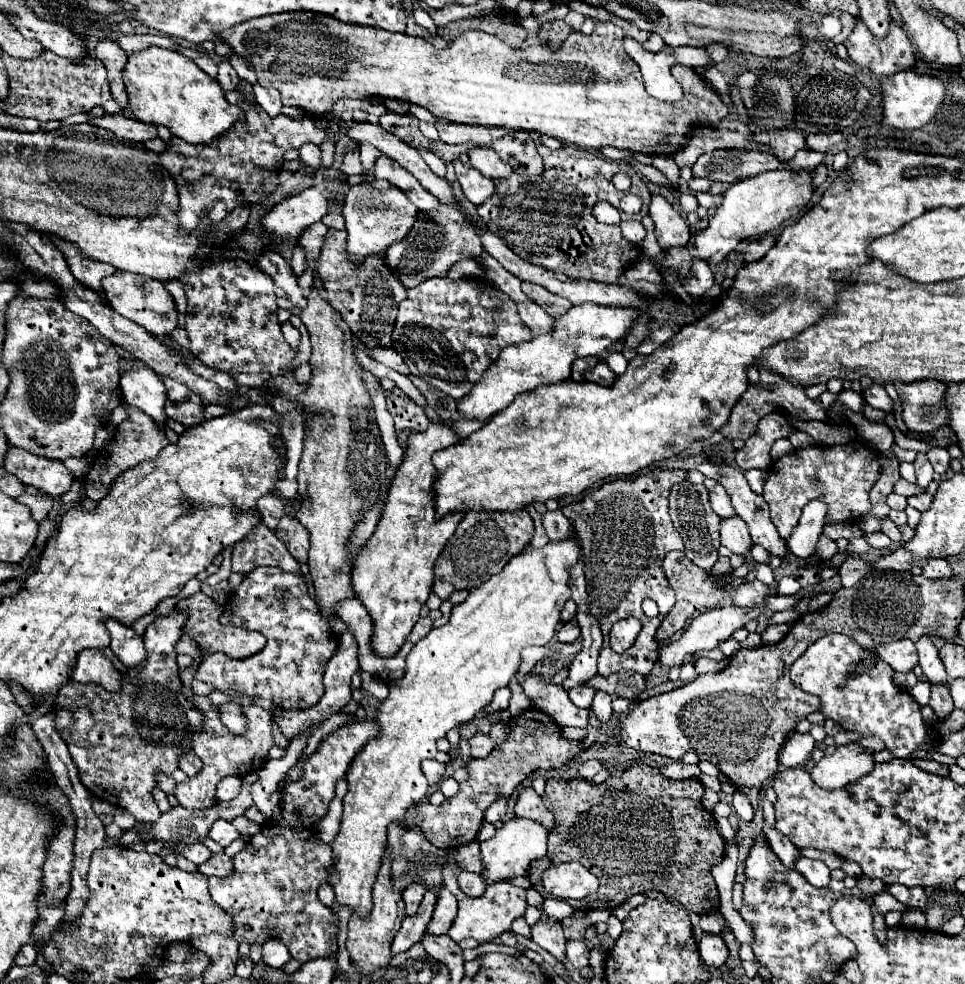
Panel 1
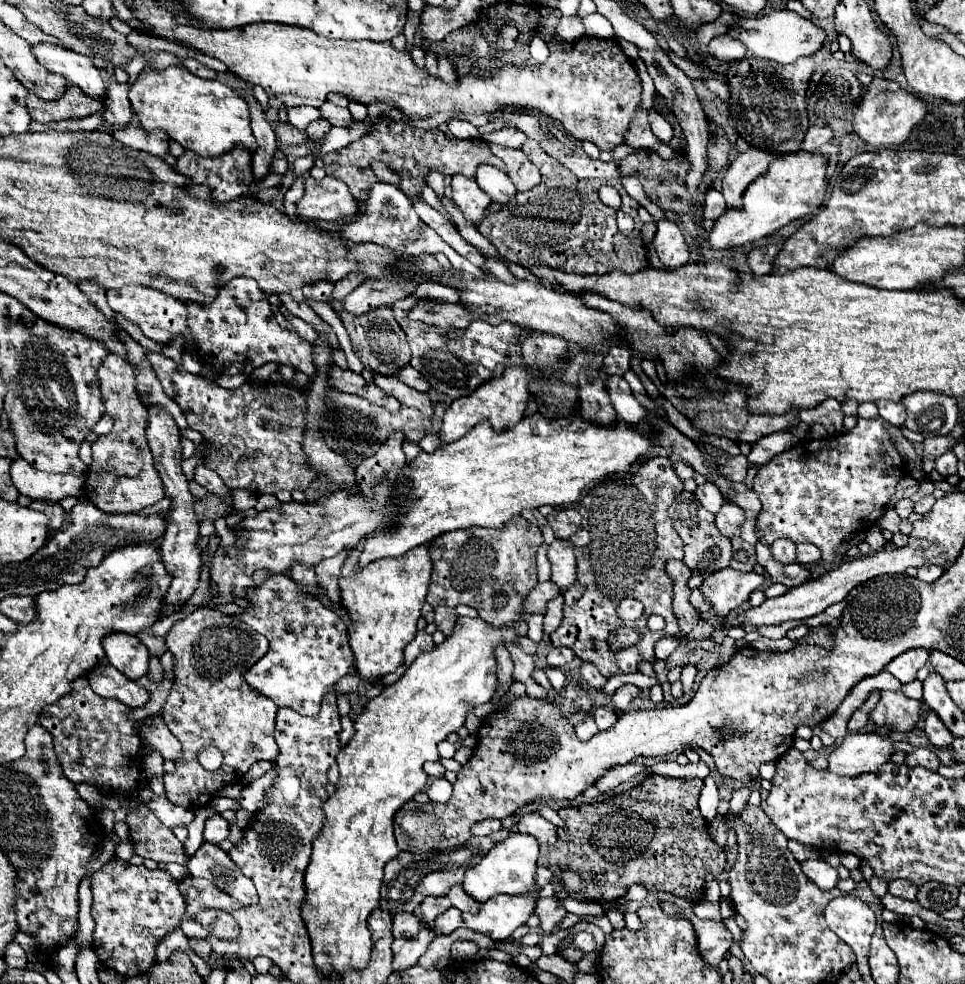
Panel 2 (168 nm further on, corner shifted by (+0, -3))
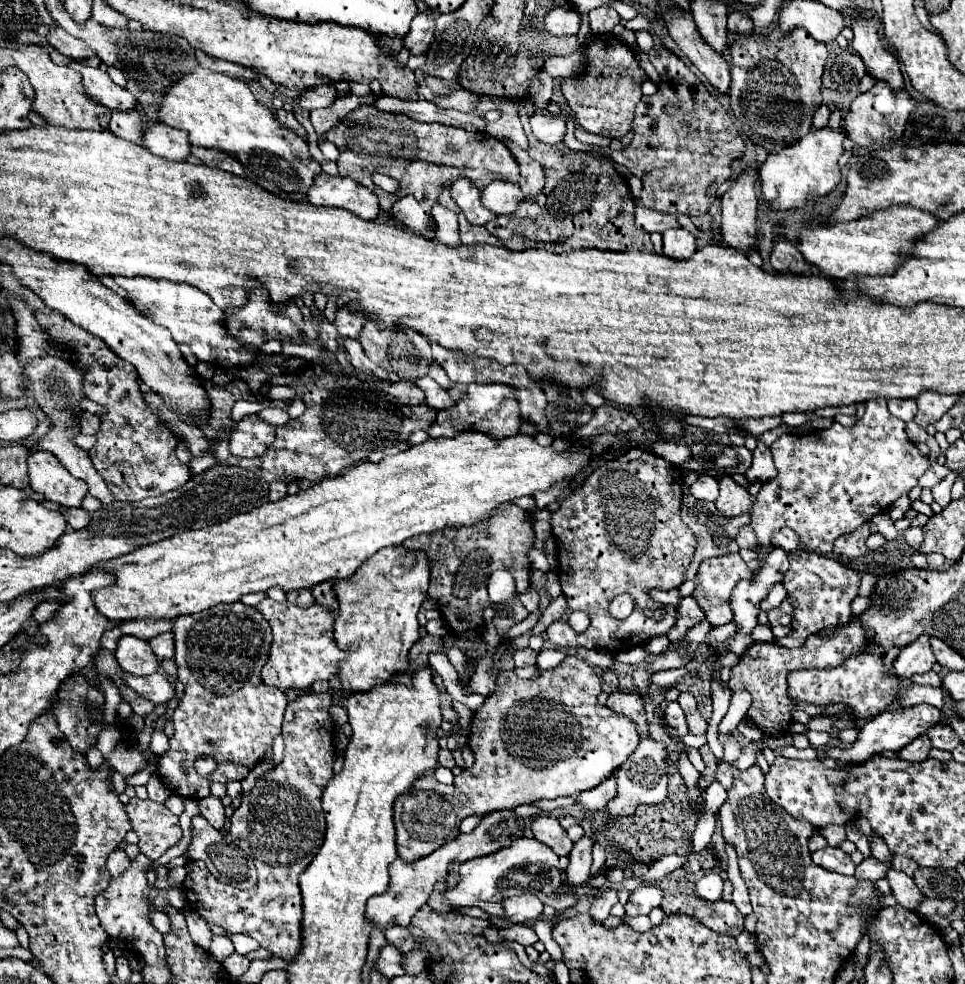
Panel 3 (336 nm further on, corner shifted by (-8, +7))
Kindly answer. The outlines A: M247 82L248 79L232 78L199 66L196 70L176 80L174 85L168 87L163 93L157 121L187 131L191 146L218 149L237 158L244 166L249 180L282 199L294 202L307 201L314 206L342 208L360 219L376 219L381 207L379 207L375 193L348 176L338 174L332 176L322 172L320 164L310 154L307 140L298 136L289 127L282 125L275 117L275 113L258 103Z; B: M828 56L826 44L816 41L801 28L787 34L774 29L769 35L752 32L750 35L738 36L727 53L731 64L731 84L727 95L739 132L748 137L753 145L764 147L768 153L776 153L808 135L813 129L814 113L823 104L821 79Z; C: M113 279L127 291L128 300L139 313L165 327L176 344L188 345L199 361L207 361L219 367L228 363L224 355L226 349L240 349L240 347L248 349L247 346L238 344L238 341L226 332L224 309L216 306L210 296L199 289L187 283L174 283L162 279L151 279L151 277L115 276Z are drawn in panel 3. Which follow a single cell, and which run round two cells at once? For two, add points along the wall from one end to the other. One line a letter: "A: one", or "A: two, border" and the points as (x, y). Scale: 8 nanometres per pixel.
A: two, border (321, 172), (313, 178), (313, 183), (306, 194), (306, 200)
B: one
C: one

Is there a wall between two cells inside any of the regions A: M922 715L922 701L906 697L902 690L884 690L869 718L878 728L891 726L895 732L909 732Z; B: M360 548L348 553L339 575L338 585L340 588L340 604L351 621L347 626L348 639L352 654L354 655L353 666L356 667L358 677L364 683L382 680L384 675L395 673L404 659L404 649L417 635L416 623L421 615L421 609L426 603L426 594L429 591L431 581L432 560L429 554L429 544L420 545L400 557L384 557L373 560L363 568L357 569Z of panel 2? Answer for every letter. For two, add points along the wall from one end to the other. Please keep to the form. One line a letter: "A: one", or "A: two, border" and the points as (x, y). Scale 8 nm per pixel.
A: one
B: one

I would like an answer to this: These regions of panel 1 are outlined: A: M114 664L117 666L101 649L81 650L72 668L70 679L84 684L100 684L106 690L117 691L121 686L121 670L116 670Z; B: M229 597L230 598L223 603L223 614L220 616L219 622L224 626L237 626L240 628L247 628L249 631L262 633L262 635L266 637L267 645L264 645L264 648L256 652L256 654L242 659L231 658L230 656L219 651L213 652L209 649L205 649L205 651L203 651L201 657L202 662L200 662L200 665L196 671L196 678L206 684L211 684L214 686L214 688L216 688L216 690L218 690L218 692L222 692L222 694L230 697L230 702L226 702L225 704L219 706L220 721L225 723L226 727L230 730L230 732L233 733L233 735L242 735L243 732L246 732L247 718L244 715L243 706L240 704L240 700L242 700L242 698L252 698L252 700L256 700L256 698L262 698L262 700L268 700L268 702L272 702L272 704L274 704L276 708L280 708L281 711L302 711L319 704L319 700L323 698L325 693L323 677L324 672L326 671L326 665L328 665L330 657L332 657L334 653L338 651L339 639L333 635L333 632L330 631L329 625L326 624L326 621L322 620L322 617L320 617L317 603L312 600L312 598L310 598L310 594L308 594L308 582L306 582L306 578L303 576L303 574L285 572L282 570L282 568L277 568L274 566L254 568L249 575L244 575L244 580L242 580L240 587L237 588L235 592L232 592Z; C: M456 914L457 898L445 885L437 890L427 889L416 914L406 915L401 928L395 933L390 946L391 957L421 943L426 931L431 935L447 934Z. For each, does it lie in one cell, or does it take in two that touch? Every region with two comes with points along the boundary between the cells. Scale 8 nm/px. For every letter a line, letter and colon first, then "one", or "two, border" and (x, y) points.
A: one
B: one
C: two, border (436, 890), (436, 903), (427, 923), (427, 930)

